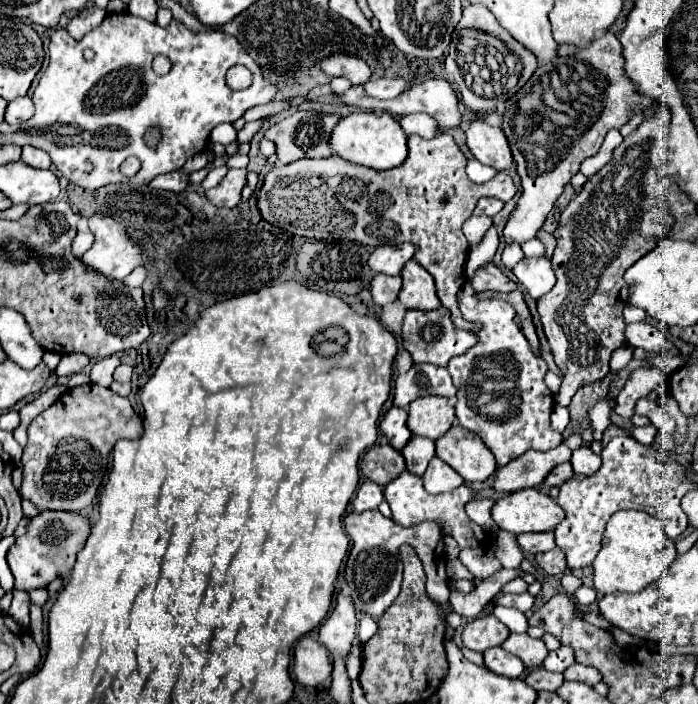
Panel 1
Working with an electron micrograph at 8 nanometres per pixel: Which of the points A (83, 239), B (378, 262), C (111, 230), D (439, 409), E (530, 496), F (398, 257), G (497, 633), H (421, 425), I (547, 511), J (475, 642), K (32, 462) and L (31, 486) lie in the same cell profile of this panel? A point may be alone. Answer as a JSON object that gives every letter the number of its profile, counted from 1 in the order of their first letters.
{"A":1,"B":2,"C":3,"D":4,"E":5,"F":2,"G":6,"H":4,"I":5,"J":6,"K":7,"L":7}

